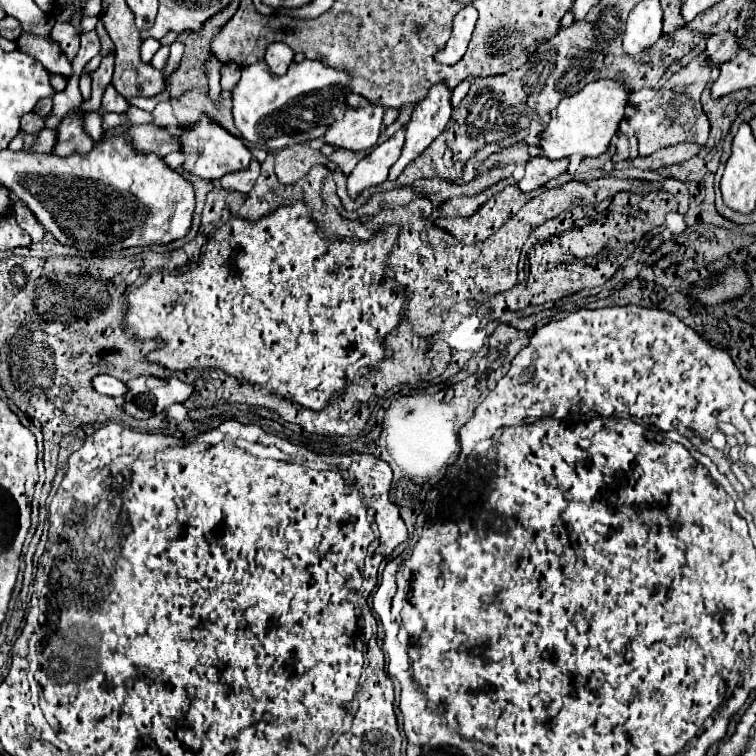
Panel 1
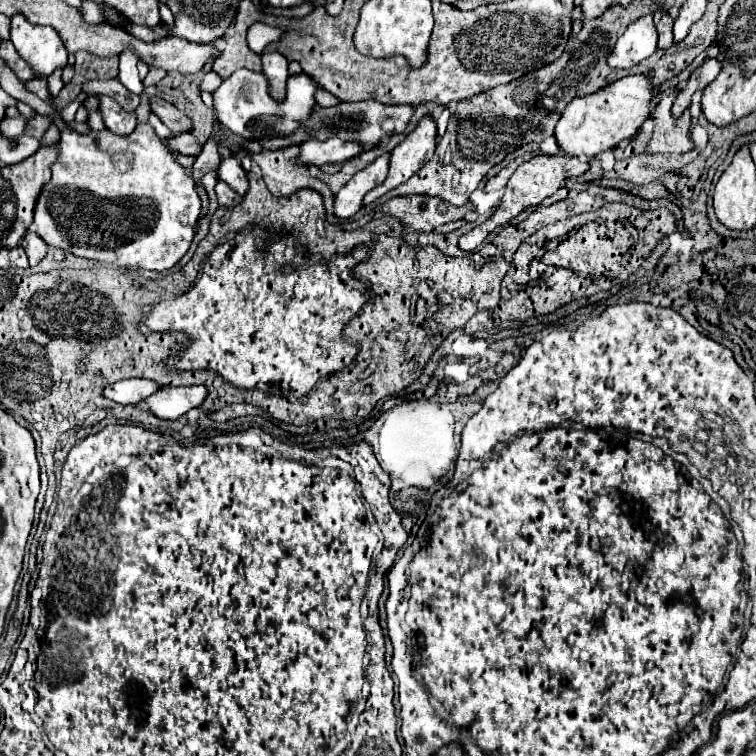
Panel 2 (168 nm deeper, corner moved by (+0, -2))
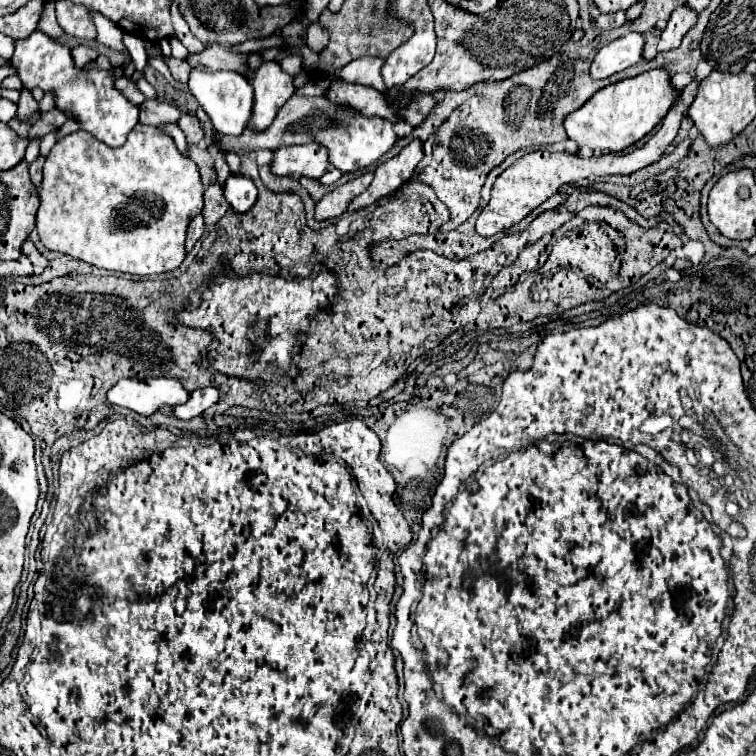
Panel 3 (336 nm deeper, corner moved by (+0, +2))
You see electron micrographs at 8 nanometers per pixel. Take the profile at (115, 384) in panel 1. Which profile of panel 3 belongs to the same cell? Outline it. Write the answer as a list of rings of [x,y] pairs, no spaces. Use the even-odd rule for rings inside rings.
[[[150,378],[150,380],[118,380],[108,390],[108,402],[128,408],[140,416],[152,416],[160,408],[184,404],[190,392],[176,378]]]

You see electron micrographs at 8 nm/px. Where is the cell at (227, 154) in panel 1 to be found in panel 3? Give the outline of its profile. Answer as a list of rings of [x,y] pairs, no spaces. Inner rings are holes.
[[[230,176],[224,184],[224,196],[230,204],[230,208],[238,214],[248,212],[258,196],[258,190],[254,186],[254,182],[246,176]]]

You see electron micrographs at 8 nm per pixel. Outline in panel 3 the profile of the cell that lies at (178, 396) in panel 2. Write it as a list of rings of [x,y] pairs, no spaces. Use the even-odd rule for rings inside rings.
[[[208,386],[204,390],[194,390],[186,404],[174,406],[174,414],[180,420],[190,420],[190,418],[202,416],[210,406],[214,406],[218,402],[218,396],[220,396],[218,388],[214,388],[214,386]]]

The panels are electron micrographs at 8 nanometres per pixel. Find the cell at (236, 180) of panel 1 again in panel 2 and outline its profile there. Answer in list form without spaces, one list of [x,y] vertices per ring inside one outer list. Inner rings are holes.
[[[218,182],[218,184],[216,184],[216,196],[218,196],[218,202],[220,202],[222,206],[236,206],[236,204],[240,204],[242,198],[244,198],[244,196],[240,196],[240,194],[234,194],[234,190],[232,190],[226,182]]]

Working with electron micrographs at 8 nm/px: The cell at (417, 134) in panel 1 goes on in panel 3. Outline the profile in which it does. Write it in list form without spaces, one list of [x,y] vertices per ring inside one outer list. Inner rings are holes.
[[[412,140],[406,148],[402,148],[402,152],[398,156],[394,156],[392,160],[380,164],[374,170],[372,184],[348,204],[348,212],[366,208],[366,206],[374,204],[376,200],[396,192],[402,184],[406,184],[414,176],[416,166],[420,164],[422,158],[424,158],[422,142],[420,140]]]

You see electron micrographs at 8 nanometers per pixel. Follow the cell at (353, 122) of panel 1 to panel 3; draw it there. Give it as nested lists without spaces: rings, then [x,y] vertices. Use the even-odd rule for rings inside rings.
[[[298,144],[298,146],[280,146],[274,150],[274,160],[270,164],[272,174],[276,176],[306,176],[318,180],[328,168],[328,150],[320,144]]]

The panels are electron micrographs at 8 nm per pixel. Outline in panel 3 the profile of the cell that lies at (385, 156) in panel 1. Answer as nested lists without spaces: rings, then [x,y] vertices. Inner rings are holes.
[[[366,172],[366,174],[362,174],[362,176],[358,176],[358,178],[350,180],[350,182],[346,182],[344,186],[338,186],[332,192],[328,192],[316,204],[314,218],[316,220],[328,220],[328,218],[338,218],[340,214],[344,214],[348,202],[368,188],[368,184],[372,182],[372,176],[374,176],[372,172]]]

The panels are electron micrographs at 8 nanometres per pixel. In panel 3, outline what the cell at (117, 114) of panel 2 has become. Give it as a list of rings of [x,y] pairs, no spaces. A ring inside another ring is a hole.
[[[40,30],[32,32],[24,40],[16,40],[12,64],[18,68],[18,78],[26,90],[40,88],[44,92],[52,92],[58,110],[62,110],[70,120],[76,120],[80,124],[80,130],[92,134],[96,140],[104,142],[110,148],[122,146],[128,132],[138,124],[140,110],[116,90],[110,70],[92,66],[78,68],[72,60],[70,48],[58,44]]]

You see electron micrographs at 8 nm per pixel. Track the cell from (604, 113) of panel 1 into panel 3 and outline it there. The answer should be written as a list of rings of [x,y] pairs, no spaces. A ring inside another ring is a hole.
[[[648,70],[634,78],[626,78],[598,90],[590,98],[590,102],[566,116],[564,128],[568,132],[568,138],[574,140],[580,148],[588,146],[590,150],[622,152],[640,138],[644,138],[656,124],[660,124],[676,98],[678,92],[670,82],[668,72]]]

